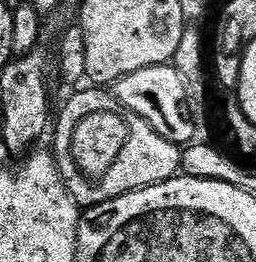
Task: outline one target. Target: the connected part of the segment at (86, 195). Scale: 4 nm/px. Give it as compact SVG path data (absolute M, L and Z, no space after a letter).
M91 89L95 90L83 90L80 94L73 95L64 104L63 111L60 114L58 111L57 121L53 126L53 134L55 130L55 147L53 147L55 166L59 169L59 175L65 184L65 188L71 193L73 200L79 203L80 207L96 206L102 202L113 200L122 194L128 194L129 192L140 190L146 186L152 186L158 182L167 182L170 178L174 178L180 173L180 147L176 143L165 140L165 136L158 134L145 119L137 116L137 112L130 110L127 116L125 116L125 126L123 126L123 132L125 132L123 134L123 142L127 142L127 144L125 144L125 150L119 150L119 162L117 162L117 154L115 154L113 160L109 162L107 170L105 170L103 182L97 186L97 192L89 190L87 184L77 174L75 164L69 162L69 132L71 132L69 126L73 126L85 112L91 112L93 108L109 108L109 102L115 99L114 93L103 91L106 89Z

